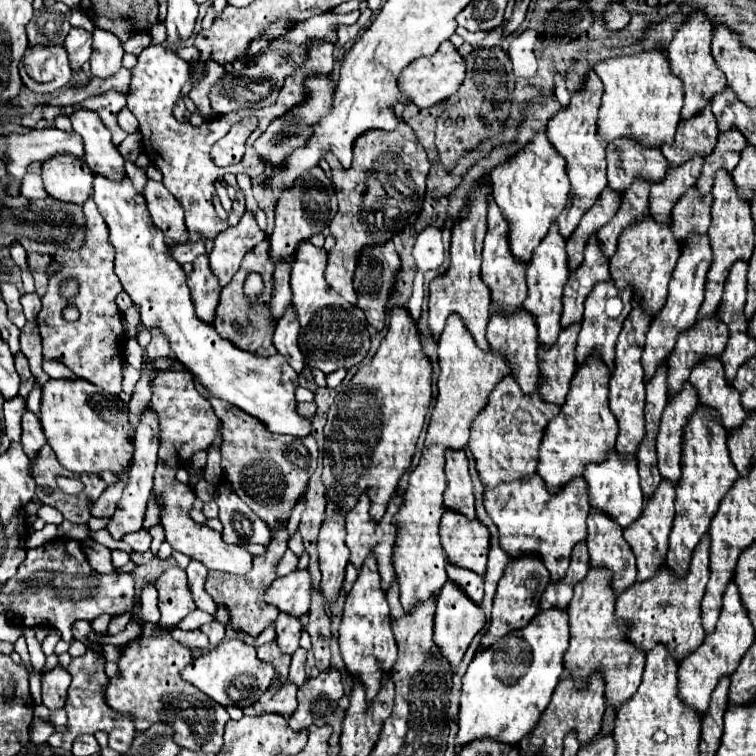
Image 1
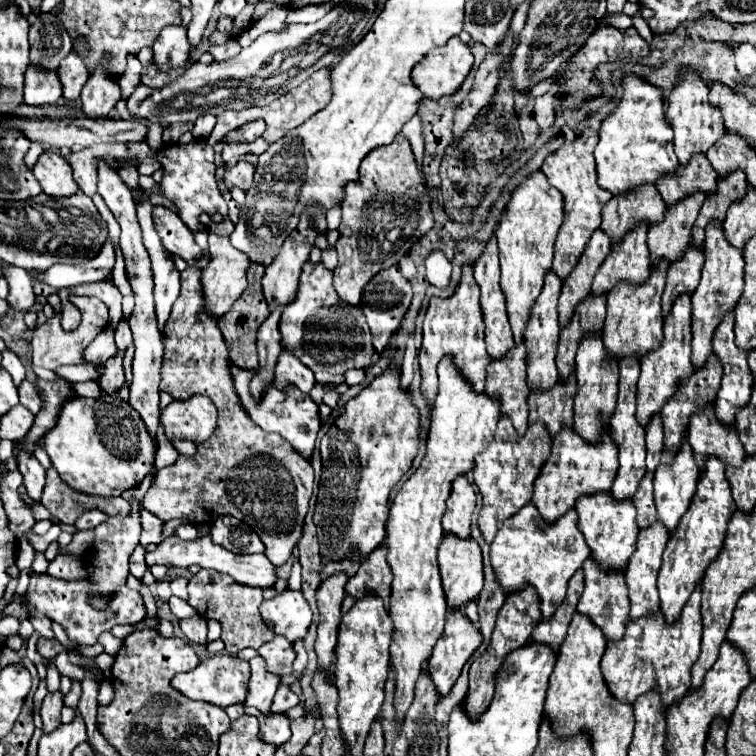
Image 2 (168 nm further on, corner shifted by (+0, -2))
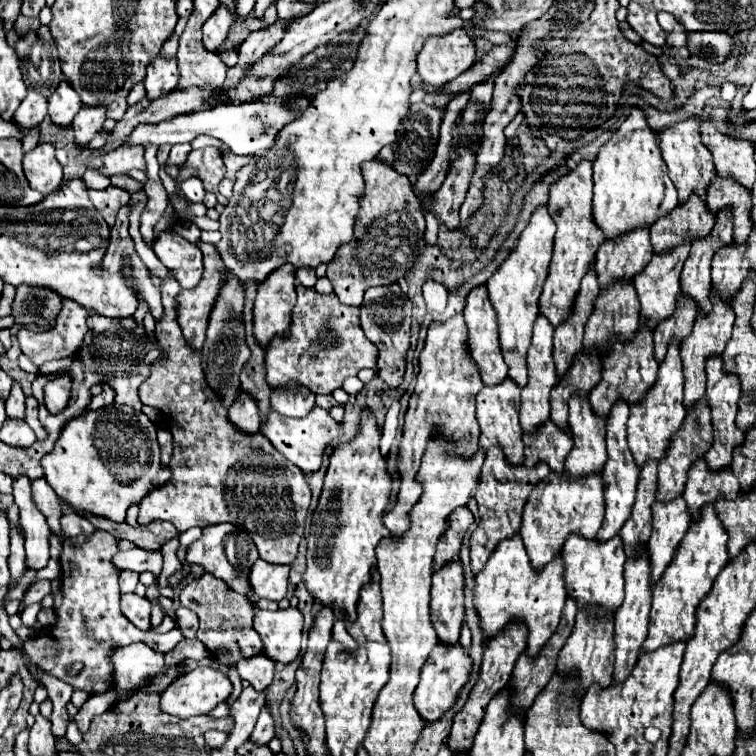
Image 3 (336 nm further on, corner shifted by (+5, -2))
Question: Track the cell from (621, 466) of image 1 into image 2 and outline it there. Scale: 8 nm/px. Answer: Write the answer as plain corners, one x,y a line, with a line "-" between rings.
610,492
582,496
576,502
578,528
590,548
590,558
606,572
622,572
636,548
638,528
636,528
636,508
632,500
614,500

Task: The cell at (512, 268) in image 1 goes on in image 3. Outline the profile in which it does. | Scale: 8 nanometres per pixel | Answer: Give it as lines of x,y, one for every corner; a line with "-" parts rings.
481,284
477,288
473,288
467,296
467,306
465,306
465,324
469,328
469,348
471,348
471,356
473,360
479,364
481,370
481,380
483,384
497,384
499,380
503,380
503,376
507,376
507,364
503,360
503,352
501,352
501,344
499,344
499,328
497,328
497,312
489,300
489,292
487,286

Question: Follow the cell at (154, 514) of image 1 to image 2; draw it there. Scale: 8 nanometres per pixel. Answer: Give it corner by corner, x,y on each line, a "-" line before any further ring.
186,268
180,276
182,290
172,306
172,316
168,318
168,324
164,324
164,362
162,362
162,382
160,390
170,394
174,400
186,400
194,394
204,394
210,400
214,400
214,406
218,408
218,428
216,432
196,444
196,456
178,456
174,466
158,470
158,476
150,490
146,492
142,504
146,510
150,510
160,520
168,522
174,518
184,518
190,524
212,524
216,516
236,516
244,524
248,524
266,546
266,556
272,564
282,566
292,556
294,546
302,538
304,528
304,516
308,512
308,502
312,496
312,464
310,460
302,458
298,452
290,448
290,444
280,438
278,434
266,434
264,430
256,428
252,420
248,420
248,414
244,412
244,406
240,404
240,398
236,396
236,390
232,390
232,372
228,372
228,348
222,340
222,332
216,326
216,320
204,314
204,296
200,290
200,270
198,268

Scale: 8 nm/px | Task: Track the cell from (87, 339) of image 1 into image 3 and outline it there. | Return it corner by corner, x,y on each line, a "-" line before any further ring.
69,298
61,300
61,312
53,330
47,332
31,332
21,328
19,330
19,344
23,354
35,364
43,366
49,360
59,360
69,354
75,354
83,338
87,334
87,318
89,312
75,304

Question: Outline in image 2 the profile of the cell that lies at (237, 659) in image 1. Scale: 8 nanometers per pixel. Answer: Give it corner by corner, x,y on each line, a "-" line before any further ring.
218,654
212,658
202,660
194,670
176,674
172,678
172,688
182,692
190,700
200,700
216,706
230,706
230,704
242,704
248,694
248,676
250,676
250,664
238,660
236,656

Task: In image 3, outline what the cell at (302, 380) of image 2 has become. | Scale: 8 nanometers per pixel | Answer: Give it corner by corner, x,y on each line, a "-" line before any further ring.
297,382
271,390
271,408
283,416
305,416
315,406
315,394

